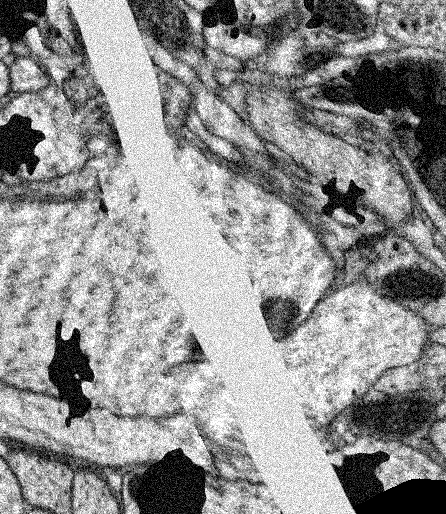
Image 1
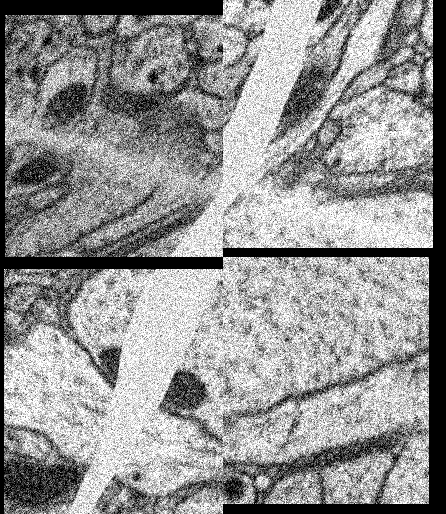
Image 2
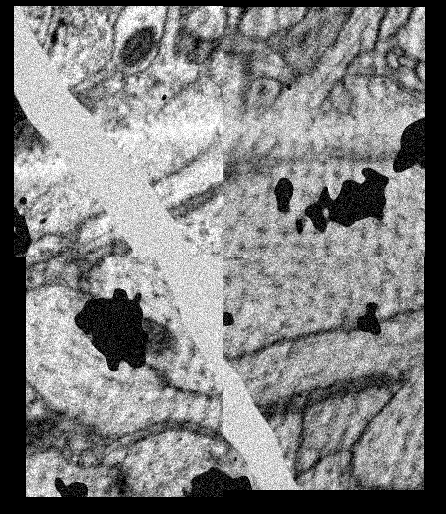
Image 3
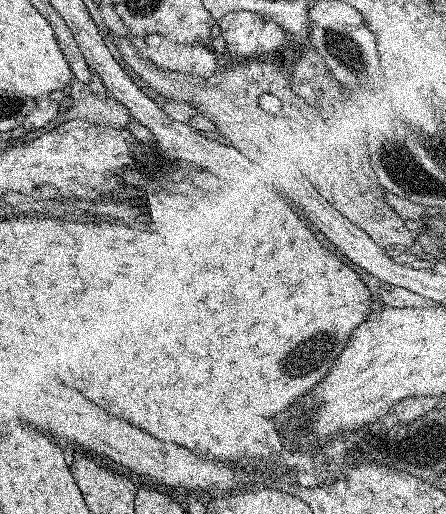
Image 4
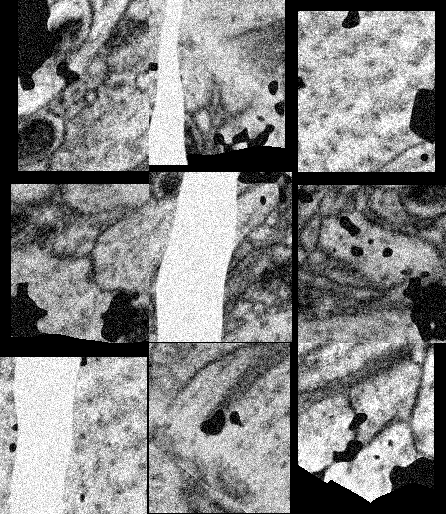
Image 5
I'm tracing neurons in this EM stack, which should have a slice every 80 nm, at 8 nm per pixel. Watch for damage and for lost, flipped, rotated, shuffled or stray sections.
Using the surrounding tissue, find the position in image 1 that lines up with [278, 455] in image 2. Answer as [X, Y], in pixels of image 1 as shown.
[105, 454]

